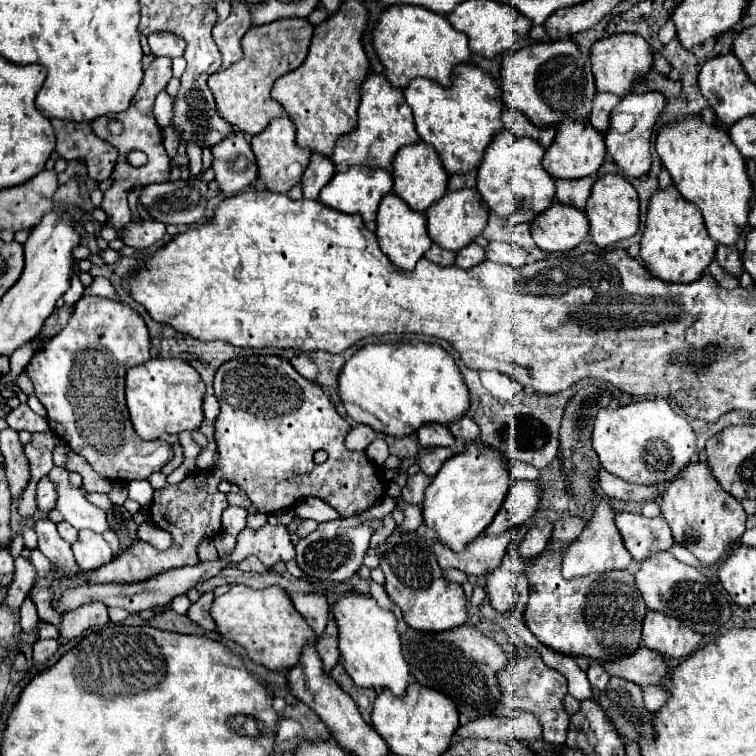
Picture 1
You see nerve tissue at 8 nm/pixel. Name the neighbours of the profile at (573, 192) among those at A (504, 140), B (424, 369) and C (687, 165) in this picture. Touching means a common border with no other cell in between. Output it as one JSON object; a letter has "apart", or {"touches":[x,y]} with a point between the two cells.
{"A":{"touches":[554,189]},"B":"apart","C":"apart"}

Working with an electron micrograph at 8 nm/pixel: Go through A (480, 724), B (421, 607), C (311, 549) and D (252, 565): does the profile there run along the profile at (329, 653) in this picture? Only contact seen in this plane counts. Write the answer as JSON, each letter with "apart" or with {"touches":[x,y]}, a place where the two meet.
{"A":"apart","B":"apart","C":"apart","D":"apart"}

